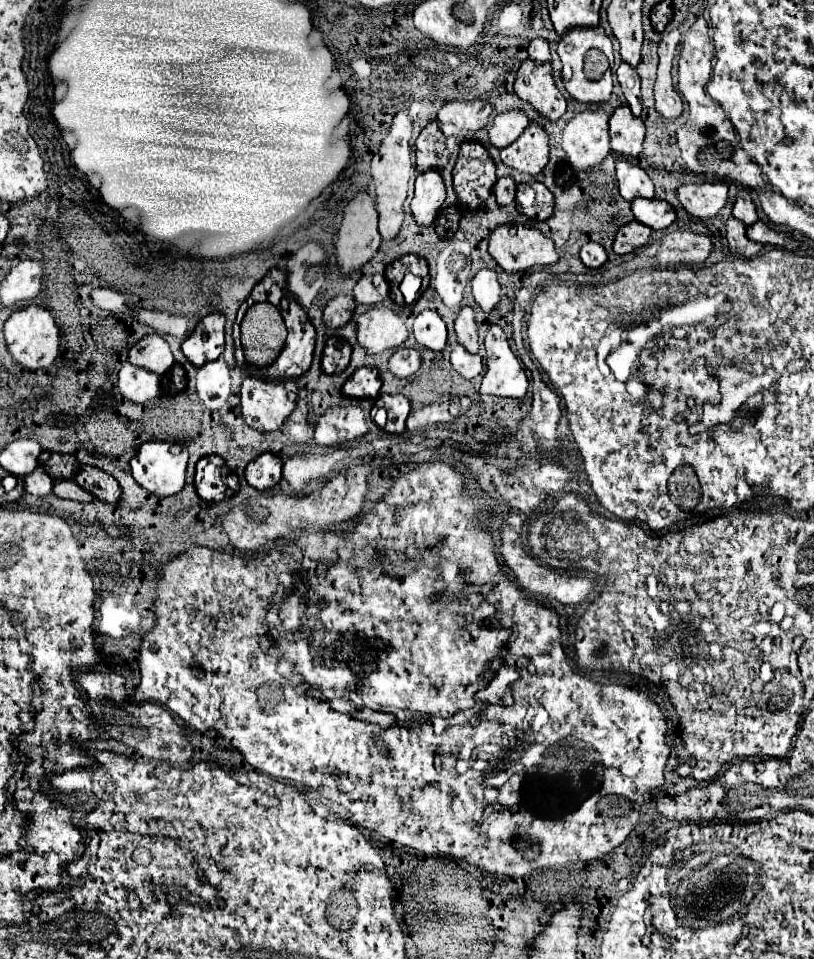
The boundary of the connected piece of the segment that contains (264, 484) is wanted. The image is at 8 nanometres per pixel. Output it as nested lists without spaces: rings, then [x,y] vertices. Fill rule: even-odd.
[[[266,452],[246,468],[246,480],[256,490],[270,490],[282,480],[282,460]]]

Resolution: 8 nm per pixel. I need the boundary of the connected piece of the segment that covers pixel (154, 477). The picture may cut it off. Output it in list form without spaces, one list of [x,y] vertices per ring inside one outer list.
[[[146,442],[130,460],[134,480],[158,498],[174,496],[184,488],[188,450],[174,442]]]

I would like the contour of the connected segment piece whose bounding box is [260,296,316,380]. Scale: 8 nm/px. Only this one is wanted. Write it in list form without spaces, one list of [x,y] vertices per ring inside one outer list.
[[[284,296],[278,308],[286,322],[288,338],[278,360],[272,366],[268,366],[268,372],[260,370],[260,376],[268,380],[300,378],[310,370],[316,344],[316,330],[294,298]]]

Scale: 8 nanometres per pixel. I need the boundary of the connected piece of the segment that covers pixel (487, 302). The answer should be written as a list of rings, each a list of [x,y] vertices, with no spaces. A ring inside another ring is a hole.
[[[480,270],[474,278],[472,278],[472,294],[476,304],[482,308],[482,312],[490,314],[498,302],[500,302],[500,286],[498,286],[498,278],[494,270]]]

